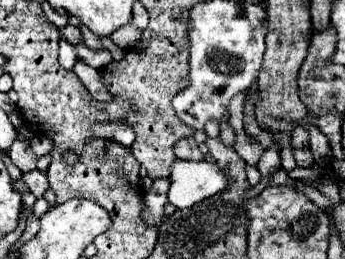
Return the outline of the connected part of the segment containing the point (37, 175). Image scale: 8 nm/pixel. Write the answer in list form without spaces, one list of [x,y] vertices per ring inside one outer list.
[[[33,169],[33,171],[29,171],[29,173],[23,173],[21,179],[29,185],[29,191],[31,191],[37,199],[43,197],[43,193],[49,189],[47,175],[45,175],[43,171],[39,171],[39,169]]]

